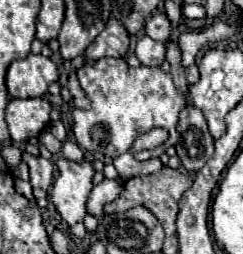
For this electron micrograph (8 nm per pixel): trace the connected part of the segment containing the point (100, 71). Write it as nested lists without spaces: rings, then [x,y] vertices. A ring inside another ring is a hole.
[[[105,57],[105,59],[95,61],[93,65],[83,65],[77,71],[77,79],[79,79],[79,85],[83,87],[83,91],[87,93],[87,97],[91,99],[89,111],[73,109],[73,133],[83,151],[101,151],[103,155],[109,155],[115,159],[133,145],[137,135],[147,133],[149,129],[155,129],[155,127],[167,129],[169,139],[163,145],[159,145],[157,149],[135,153],[137,161],[147,161],[151,157],[159,157],[161,153],[165,153],[169,149],[169,145],[177,143],[175,127],[179,121],[179,111],[185,107],[185,99],[177,93],[169,73],[163,73],[159,67],[143,67],[143,65],[133,69],[125,63],[125,59]],[[97,123],[103,123],[111,133],[111,141],[107,147],[95,145],[89,135],[91,127]]]

